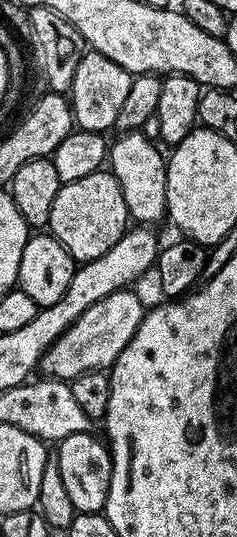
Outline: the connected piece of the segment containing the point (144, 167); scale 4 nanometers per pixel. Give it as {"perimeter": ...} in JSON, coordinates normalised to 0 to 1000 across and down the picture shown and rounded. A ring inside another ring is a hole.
{"perimeter":[[[586,244],[515,248],[464,268],[451,294],[456,313],[485,326],[502,348],[519,356],[519,378],[536,378],[536,393],[565,413],[612,423],[658,421],[658,412],[696,412],[705,404],[705,292],[658,277],[633,257],[608,255]]]}

